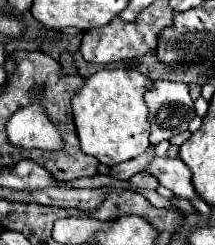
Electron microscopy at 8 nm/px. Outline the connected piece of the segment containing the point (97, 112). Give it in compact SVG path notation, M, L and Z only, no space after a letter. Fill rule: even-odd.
M102 69L88 77L86 85L72 97L72 113L82 151L110 167L144 153L150 147L150 123L144 93L152 87L154 81L138 69Z

